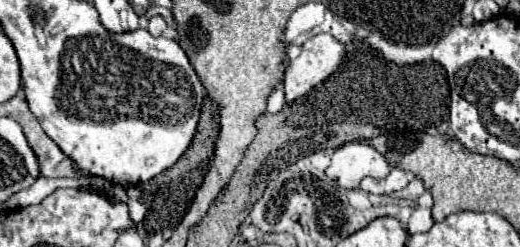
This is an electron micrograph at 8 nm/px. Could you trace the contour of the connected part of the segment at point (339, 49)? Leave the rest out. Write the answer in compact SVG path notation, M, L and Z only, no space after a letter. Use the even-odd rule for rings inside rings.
M317 34L313 38L309 38L301 46L299 58L295 62L291 62L291 66L285 72L285 100L287 100L287 104L301 98L313 86L317 86L319 82L323 82L325 78L335 74L343 66L345 58L347 58L347 46L343 42L339 42L337 38L333 38L331 34Z

